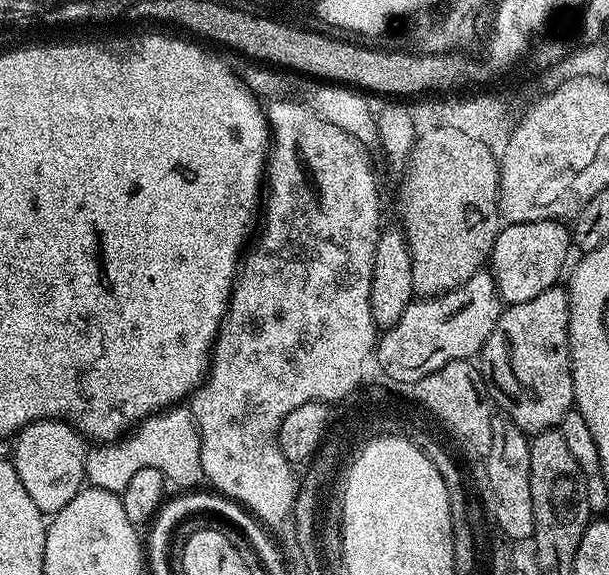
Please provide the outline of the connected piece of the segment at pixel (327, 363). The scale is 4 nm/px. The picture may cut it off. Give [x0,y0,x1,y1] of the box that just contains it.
[189,100,381,527]

